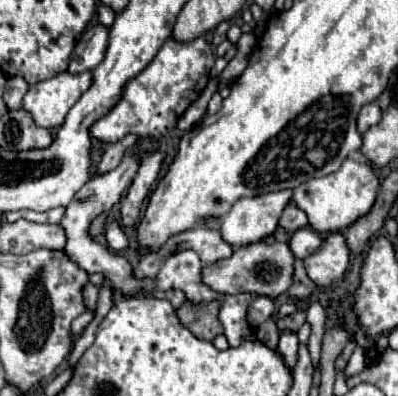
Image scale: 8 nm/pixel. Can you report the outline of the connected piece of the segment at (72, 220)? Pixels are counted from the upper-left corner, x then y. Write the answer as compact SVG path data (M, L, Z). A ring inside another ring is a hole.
M135 152L125 156L121 160L121 164L107 172L107 174L99 174L99 176L93 176L73 198L71 198L71 204L67 204L67 210L61 218L61 226L65 230L65 236L67 236L67 244L65 244L65 252L67 256L71 256L83 270L87 272L101 272L107 280L109 280L109 286L113 292L119 292L123 296L135 296L135 294L143 294L143 296L151 296L151 292L155 290L155 278L135 278L133 276L133 266L121 256L121 254L115 254L111 252L109 248L97 244L91 234L89 234L89 226L93 222L95 216L103 214L103 212L109 212L113 208L115 202L119 202L121 194L125 192L125 188L131 184L133 176L137 174L137 158L135 158Z

